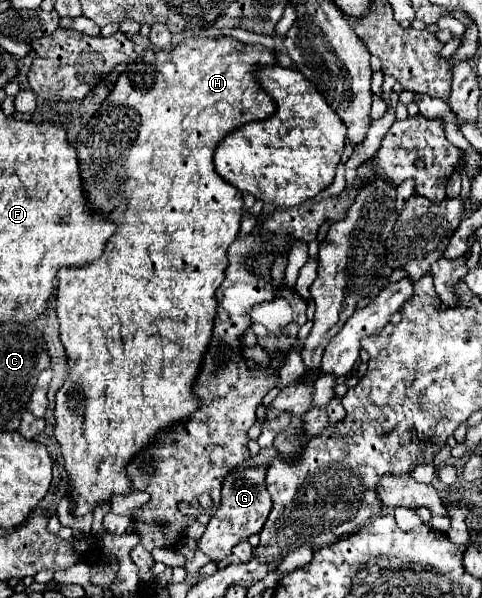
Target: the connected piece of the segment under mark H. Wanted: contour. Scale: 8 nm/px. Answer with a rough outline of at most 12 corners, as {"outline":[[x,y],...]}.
{"outline":[[231,37],[135,45],[75,147],[117,231],[57,273],[83,517],[199,403],[271,117]]}

